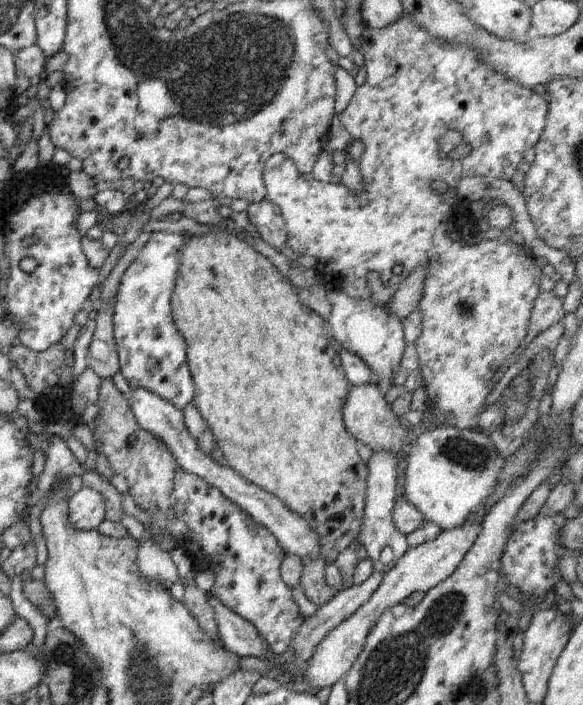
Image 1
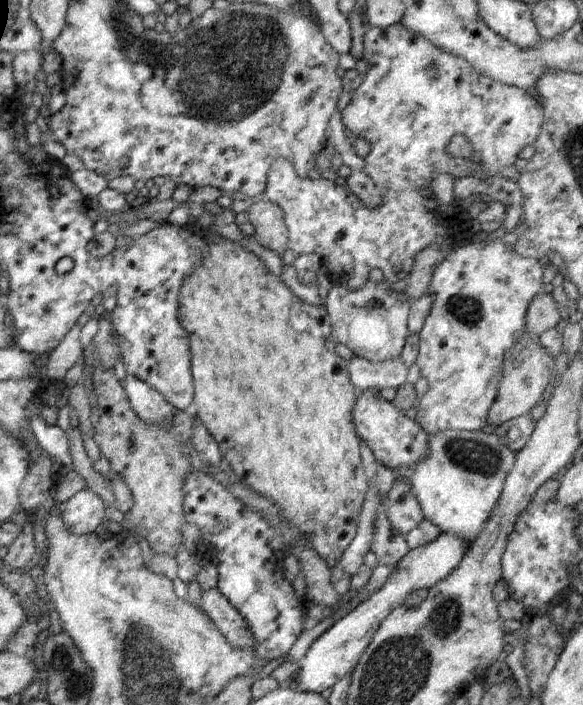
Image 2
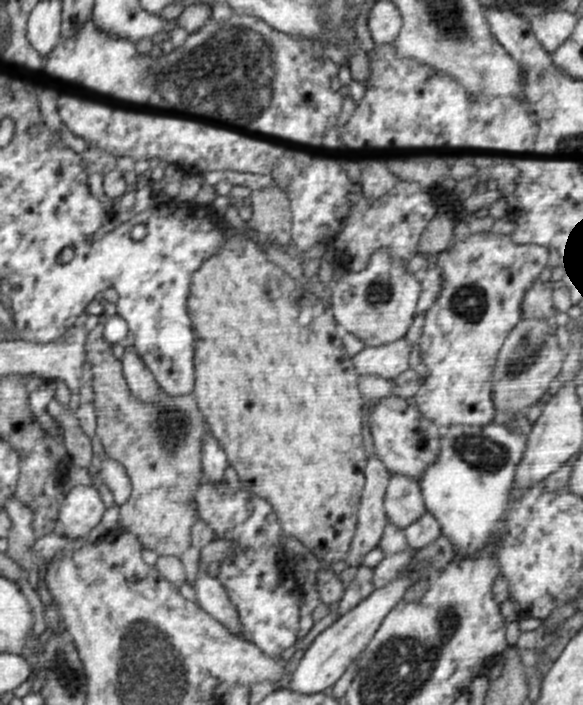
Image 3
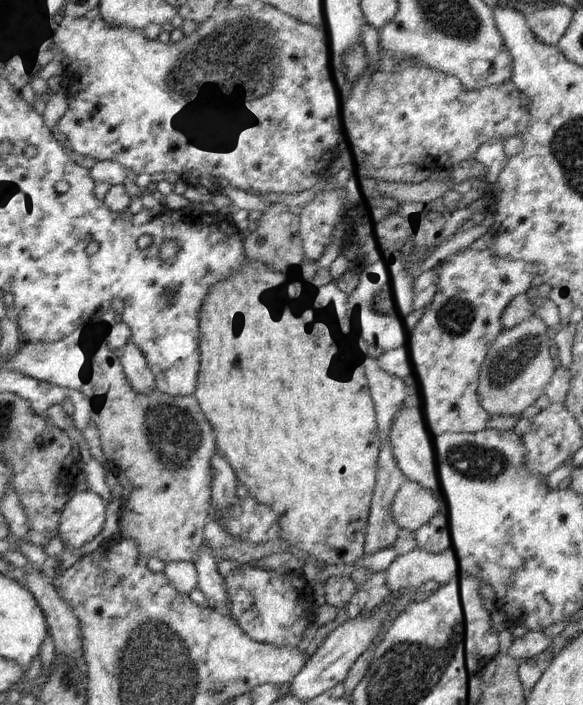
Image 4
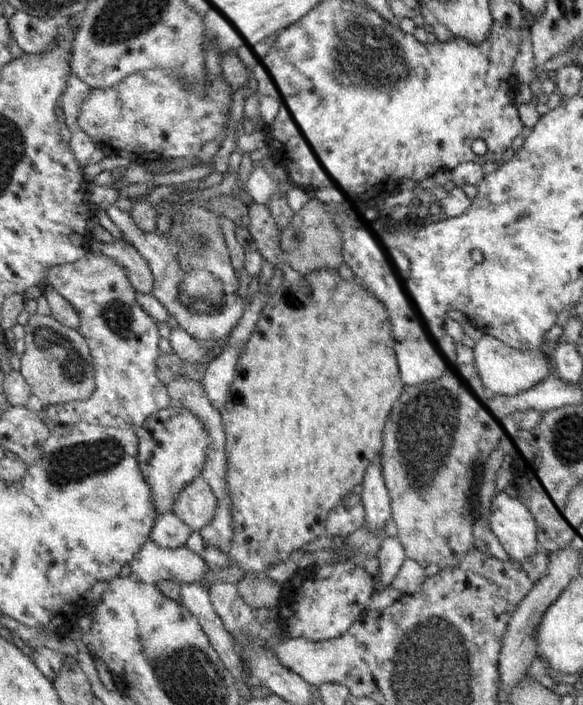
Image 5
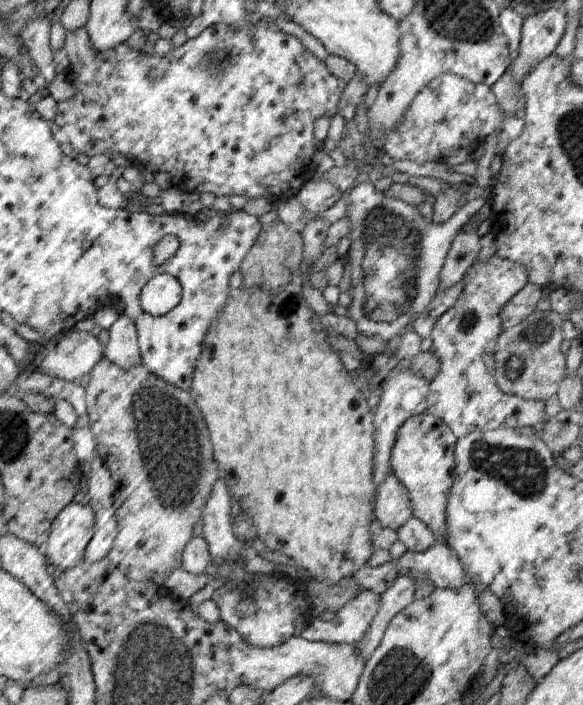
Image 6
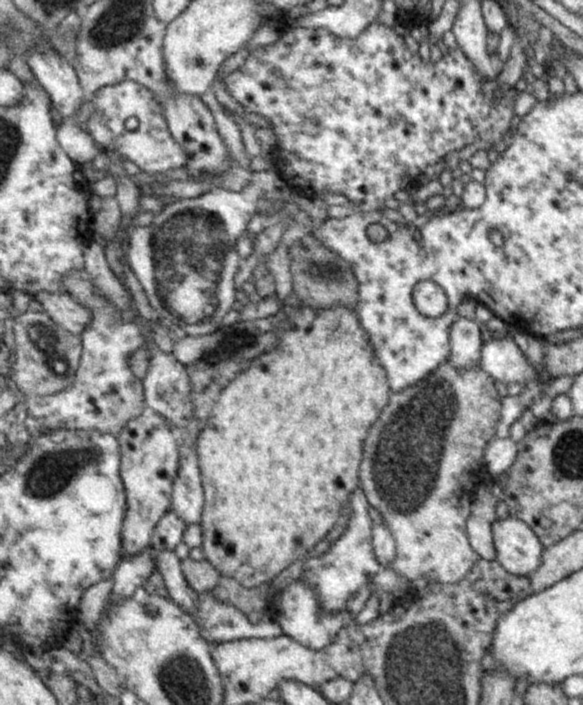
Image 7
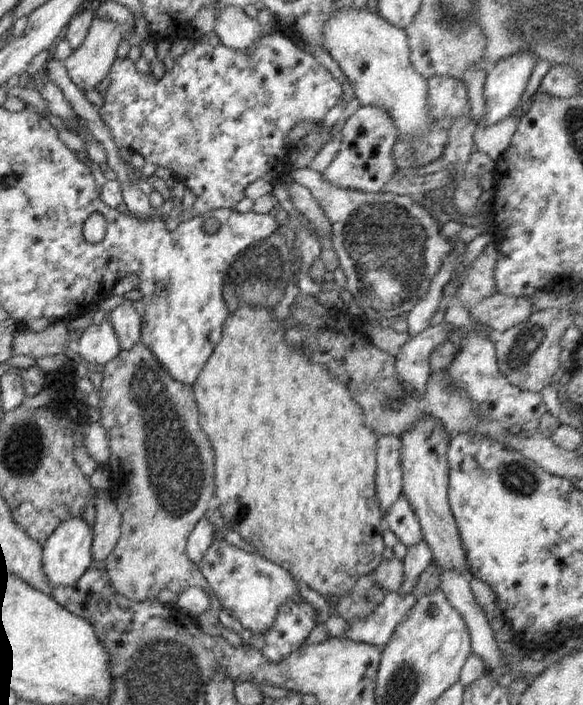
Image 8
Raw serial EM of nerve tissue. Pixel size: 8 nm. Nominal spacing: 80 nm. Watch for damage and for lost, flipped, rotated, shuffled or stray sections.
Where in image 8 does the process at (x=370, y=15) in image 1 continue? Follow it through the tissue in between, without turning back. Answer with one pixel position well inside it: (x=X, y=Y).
(x=399, y=5)

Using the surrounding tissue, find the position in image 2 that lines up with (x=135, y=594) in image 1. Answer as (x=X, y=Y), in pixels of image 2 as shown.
(x=135, y=594)

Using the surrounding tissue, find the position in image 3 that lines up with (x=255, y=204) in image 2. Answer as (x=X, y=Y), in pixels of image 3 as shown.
(x=257, y=189)

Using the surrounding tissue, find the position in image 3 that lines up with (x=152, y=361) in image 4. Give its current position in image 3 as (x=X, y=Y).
(x=149, y=354)

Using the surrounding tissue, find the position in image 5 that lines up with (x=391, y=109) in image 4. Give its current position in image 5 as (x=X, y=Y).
(x=190, y=100)

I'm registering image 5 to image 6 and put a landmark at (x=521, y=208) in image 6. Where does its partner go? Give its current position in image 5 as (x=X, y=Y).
(x=62, y=213)

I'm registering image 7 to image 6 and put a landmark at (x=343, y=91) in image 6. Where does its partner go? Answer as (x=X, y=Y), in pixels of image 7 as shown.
(x=228, y=89)

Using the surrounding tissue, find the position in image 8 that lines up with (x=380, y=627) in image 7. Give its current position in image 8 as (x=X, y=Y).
(x=208, y=637)

